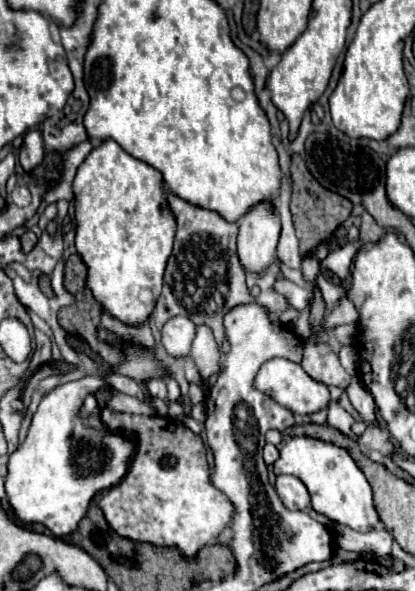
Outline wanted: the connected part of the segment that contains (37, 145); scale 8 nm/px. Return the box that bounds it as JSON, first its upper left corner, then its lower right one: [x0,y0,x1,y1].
[20,130,44,172]

